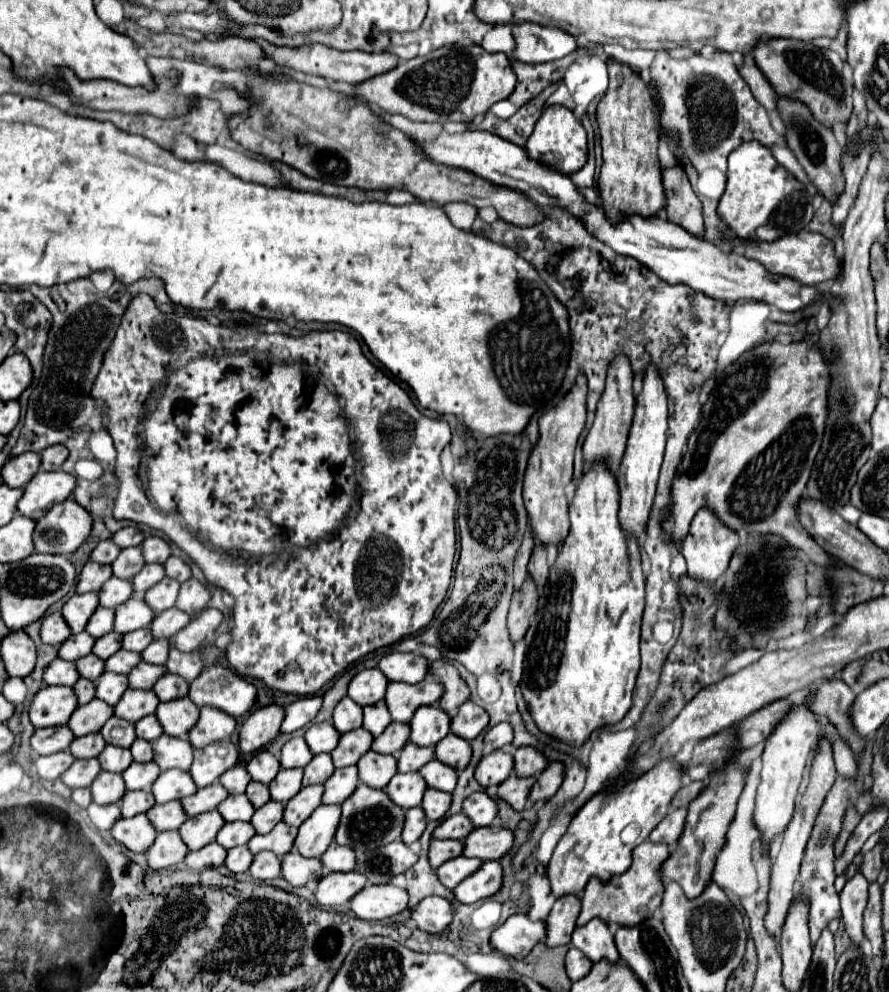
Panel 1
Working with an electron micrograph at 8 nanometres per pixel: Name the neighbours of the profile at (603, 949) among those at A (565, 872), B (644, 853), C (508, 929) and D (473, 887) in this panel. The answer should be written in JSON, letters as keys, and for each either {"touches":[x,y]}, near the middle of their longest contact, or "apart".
{"A":"apart","B":{"touches":[595,918]},"C":"apart","D":"apart"}

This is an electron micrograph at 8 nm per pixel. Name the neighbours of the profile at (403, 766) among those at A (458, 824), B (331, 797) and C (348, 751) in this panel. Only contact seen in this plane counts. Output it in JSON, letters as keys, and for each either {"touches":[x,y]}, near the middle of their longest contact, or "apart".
{"A":"apart","B":"apart","C":"apart"}

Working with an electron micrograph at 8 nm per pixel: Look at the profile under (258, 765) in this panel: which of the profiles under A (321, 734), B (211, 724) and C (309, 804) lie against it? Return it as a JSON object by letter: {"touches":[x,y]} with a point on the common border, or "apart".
{"A":"apart","B":"apart","C":"apart"}

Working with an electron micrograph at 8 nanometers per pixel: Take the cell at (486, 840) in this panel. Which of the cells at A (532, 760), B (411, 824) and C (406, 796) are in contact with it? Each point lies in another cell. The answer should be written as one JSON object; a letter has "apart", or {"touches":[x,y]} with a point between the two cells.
{"A":"apart","B":"apart","C":"apart"}

